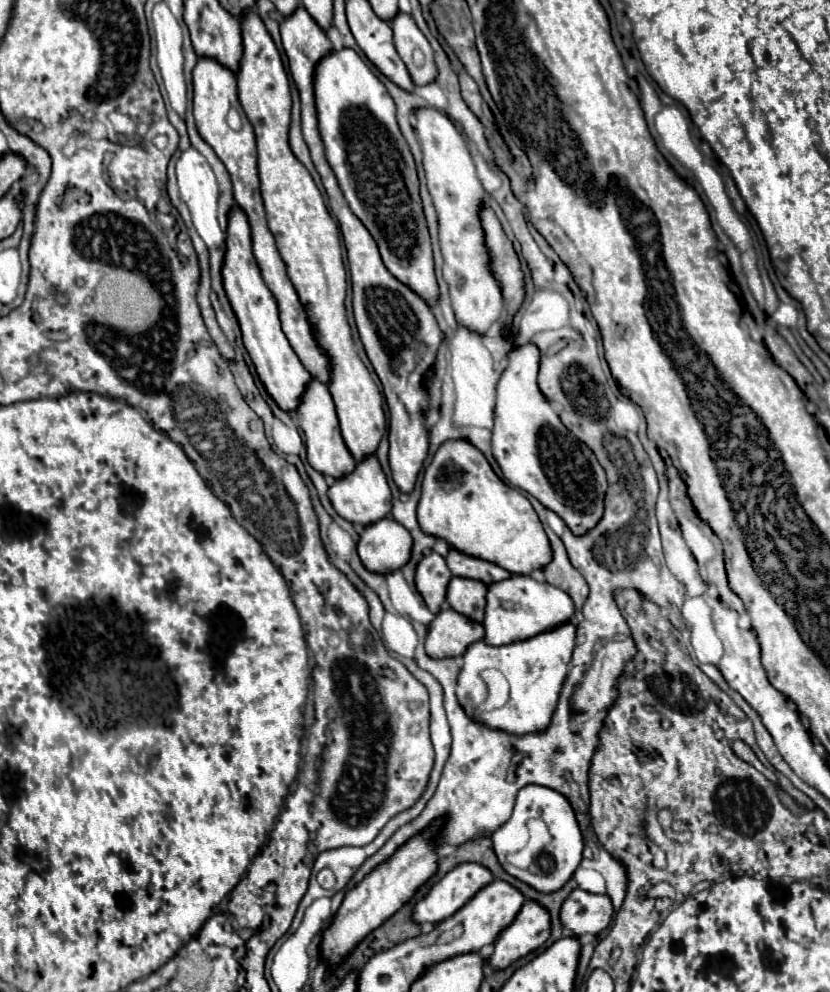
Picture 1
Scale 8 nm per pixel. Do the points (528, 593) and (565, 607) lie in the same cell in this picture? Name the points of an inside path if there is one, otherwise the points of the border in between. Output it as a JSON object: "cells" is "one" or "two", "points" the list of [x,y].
{"cells":"one","points":[[547,602]]}

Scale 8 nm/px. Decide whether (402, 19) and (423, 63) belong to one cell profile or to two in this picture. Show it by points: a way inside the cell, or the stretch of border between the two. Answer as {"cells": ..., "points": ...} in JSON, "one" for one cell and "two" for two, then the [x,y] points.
{"cells":"one","points":[[427,52]]}

